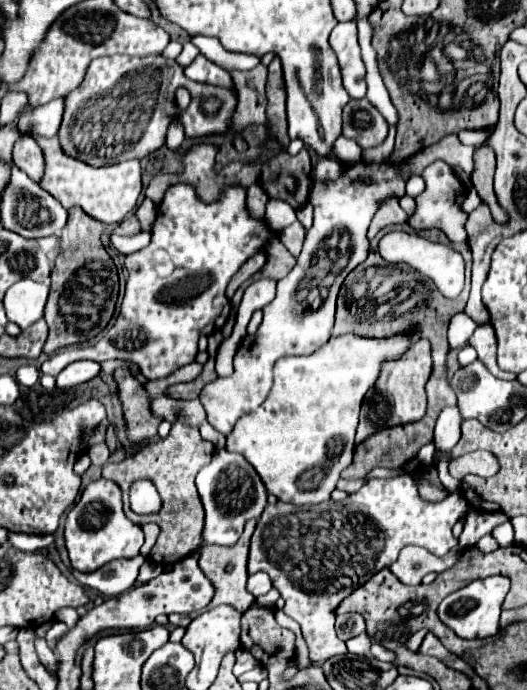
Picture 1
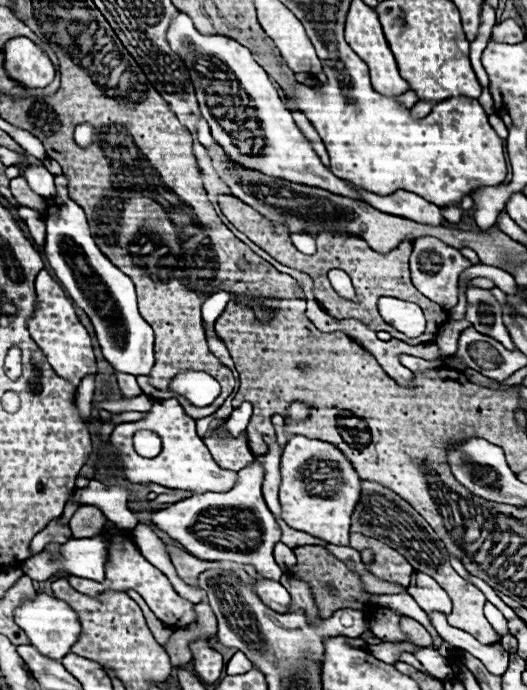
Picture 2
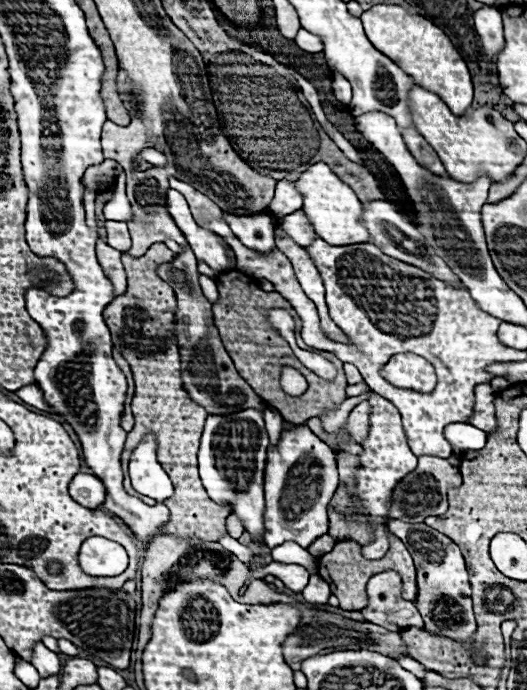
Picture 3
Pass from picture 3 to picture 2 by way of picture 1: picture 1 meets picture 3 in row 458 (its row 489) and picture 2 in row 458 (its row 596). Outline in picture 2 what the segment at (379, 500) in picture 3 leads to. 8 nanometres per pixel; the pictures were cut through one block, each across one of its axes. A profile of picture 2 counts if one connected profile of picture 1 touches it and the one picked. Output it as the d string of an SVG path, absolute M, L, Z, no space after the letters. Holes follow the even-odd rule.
M292 436L288 444L284 446L282 464L280 464L282 484L279 486L278 500L281 505L281 517L292 528L308 532L329 544L350 546L350 516L354 510L354 504L360 498L360 476L352 468L352 464L336 452L334 446L322 440L312 440L306 436ZM314 474L326 474L334 478L334 490L322 494L322 486L308 488L308 482Z

